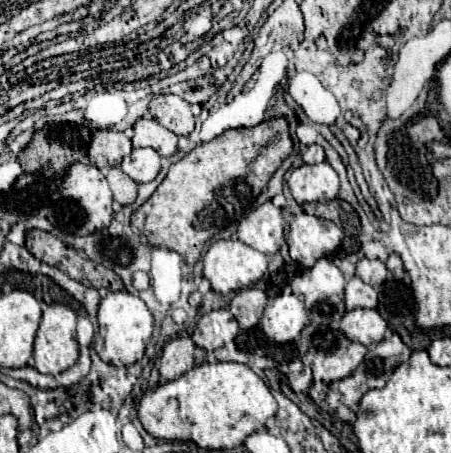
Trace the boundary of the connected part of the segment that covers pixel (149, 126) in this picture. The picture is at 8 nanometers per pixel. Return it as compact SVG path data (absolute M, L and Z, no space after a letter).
M139 119L135 125L133 147L151 147L161 157L171 157L177 151L177 135L161 127L155 119Z

